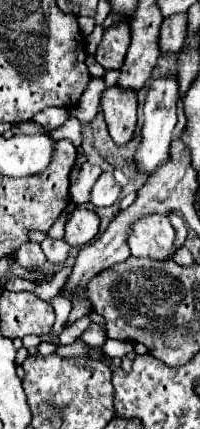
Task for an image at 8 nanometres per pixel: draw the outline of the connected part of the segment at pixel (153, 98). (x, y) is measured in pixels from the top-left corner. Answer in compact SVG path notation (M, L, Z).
M173 73L157 77L145 97L145 125L141 131L141 143L137 147L137 165L139 171L145 171L147 175L153 173L163 161L169 159L169 145L171 145L171 135L177 125L177 101L179 101L179 83Z

